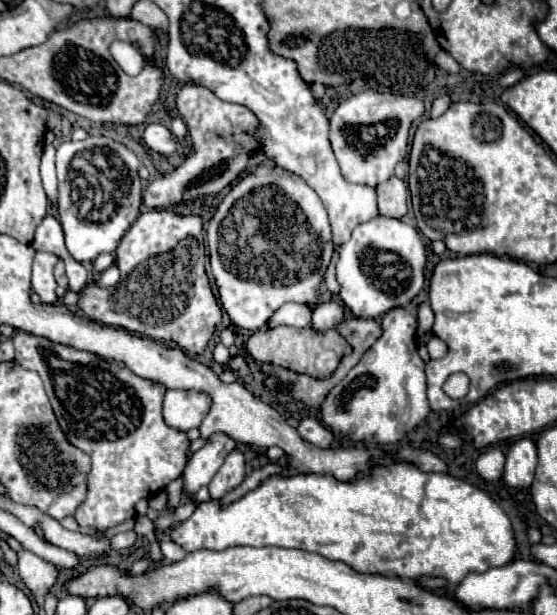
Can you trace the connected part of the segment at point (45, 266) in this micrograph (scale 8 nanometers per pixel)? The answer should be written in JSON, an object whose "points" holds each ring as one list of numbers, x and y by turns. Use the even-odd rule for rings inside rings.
{"points":[[37,252,33,262,33,276,31,276,31,288,41,298,41,302,53,302,57,298,55,294,55,278,53,278,53,266,57,262,57,256,49,252]]}

